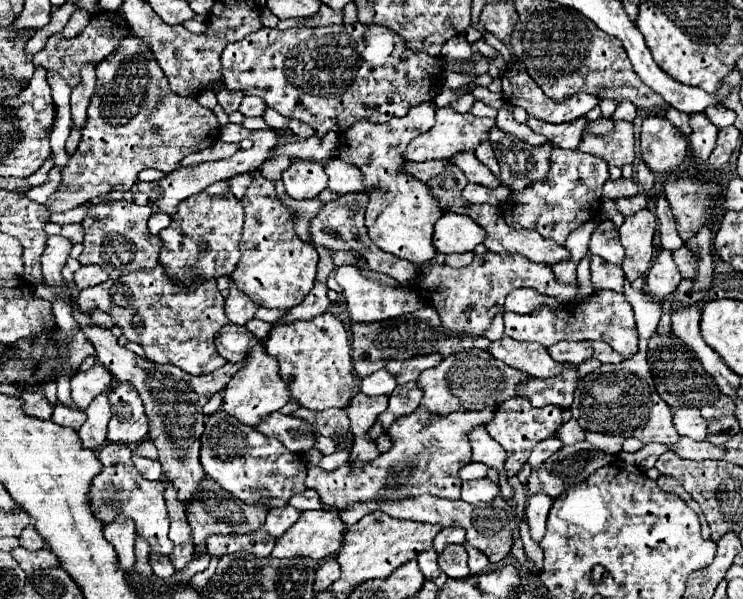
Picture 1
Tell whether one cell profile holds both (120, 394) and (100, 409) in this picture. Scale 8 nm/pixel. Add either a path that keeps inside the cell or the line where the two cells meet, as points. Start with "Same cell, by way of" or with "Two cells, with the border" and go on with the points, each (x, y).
Two cells, with the border (107, 391), (107, 397), (110, 401), (111, 408), (111, 418), (107, 427), (107, 443)

